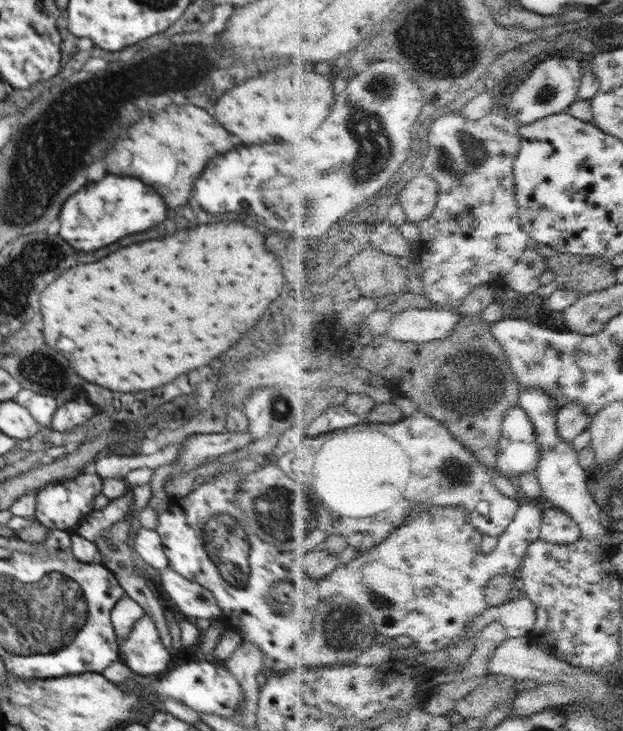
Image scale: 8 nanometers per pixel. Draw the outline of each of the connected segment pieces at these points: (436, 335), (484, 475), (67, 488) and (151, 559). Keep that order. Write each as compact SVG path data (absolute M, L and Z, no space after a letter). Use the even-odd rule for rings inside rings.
M409 309L397 318L397 324L390 333L416 342L448 340L460 319L462 315L440 309Z
M422 411L407 416L398 424L362 421L357 426L344 428L320 436L308 435L308 448L290 450L276 463L291 479L313 485L324 504L332 508L336 518L335 532L348 536L356 549L368 551L384 542L392 531L410 520L414 509L426 509L430 505L456 505L466 509L468 518L484 536L502 537L517 518L524 501L506 496L496 488L494 476L498 468L490 468L458 439L449 426L438 422Z
M83 471L76 478L46 484L37 491L35 518L46 528L76 532L86 516L94 510L94 498L102 492L103 481L97 473Z
M140 527L138 532L131 535L133 539L133 549L140 555L140 558L147 562L150 570L154 573L170 566L168 558L162 550L160 535L152 529Z

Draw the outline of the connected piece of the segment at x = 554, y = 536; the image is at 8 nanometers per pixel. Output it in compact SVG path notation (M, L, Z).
M549 508L543 511L542 534L544 539L554 544L574 545L583 537L582 527L570 513L556 508Z

